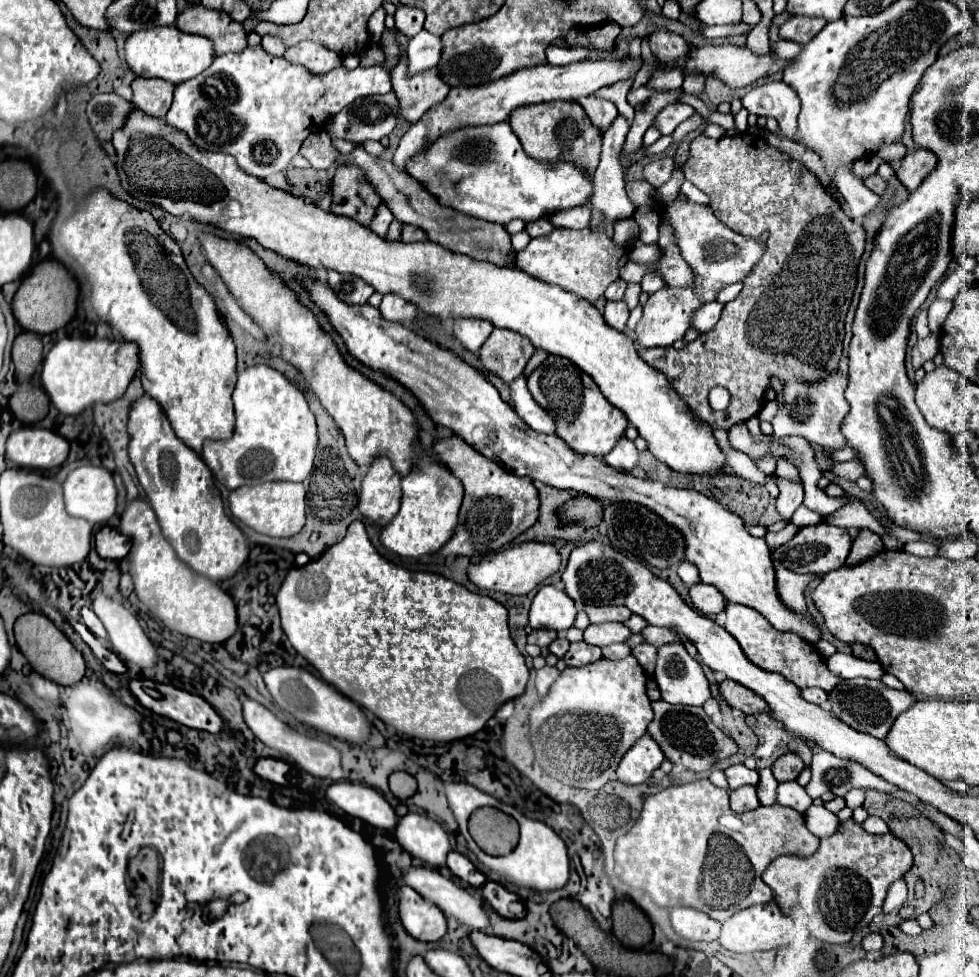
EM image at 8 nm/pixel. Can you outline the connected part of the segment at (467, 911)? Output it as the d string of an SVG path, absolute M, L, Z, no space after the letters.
M412 867L402 875L400 881L416 889L430 903L438 905L444 911L444 915L452 915L472 929L486 929L488 915L482 903L476 897L472 897L466 889L458 887L452 879L442 877L436 869Z

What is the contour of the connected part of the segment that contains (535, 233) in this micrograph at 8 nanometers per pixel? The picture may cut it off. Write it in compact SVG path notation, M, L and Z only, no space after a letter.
M538 219L538 221L532 221L526 225L526 231L530 233L530 237L542 237L542 235L548 235L554 231L554 225L548 221L548 219Z

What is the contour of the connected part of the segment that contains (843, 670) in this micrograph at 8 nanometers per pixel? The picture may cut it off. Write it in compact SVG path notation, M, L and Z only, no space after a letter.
M838 651L826 659L826 665L834 675L840 675L842 679L854 679L854 677L880 679L884 675L880 663L866 663L854 655L846 655Z

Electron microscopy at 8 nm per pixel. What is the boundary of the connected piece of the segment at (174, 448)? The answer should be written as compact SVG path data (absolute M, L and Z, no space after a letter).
M142 395L130 403L126 429L130 435L128 457L136 469L136 477L140 481L142 489L146 491L148 503L152 505L152 509L158 517L158 523L162 527L164 537L174 547L178 557L184 563L188 563L196 573L200 573L204 577L208 575L214 581L232 577L248 557L248 543L246 543L242 531L226 517L224 505L220 499L220 491L214 485L212 471L208 469L208 465L174 435L166 413L150 395Z

